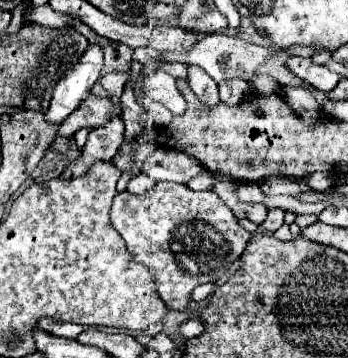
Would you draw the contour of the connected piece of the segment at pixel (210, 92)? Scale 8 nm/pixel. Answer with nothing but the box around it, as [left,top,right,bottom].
[187,66,219,106]

